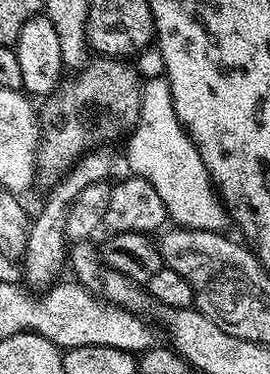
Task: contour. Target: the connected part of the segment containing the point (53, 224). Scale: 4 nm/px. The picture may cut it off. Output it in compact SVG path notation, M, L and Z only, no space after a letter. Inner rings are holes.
M85 152L83 156L77 157L72 168L67 170L59 178L60 181L48 193L48 198L44 201L44 206L40 209L40 214L31 218L28 226L29 237L28 247L25 249L22 258L24 273L28 276L27 284L32 287L48 287L57 280L56 277L63 269L66 269L66 258L70 249L66 244L64 232L66 231L66 219L68 218L68 206L90 187L99 181L108 181L112 173L112 161L104 153Z

